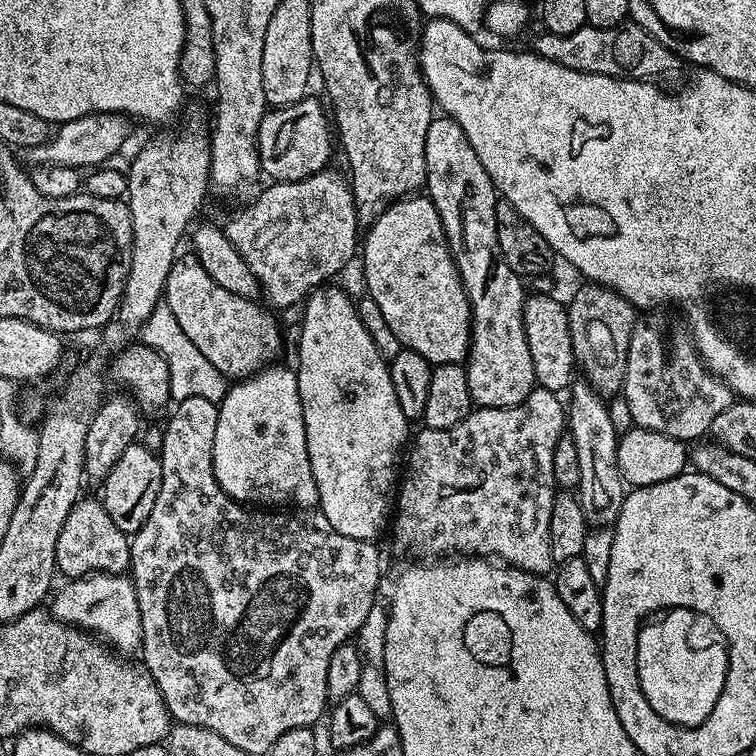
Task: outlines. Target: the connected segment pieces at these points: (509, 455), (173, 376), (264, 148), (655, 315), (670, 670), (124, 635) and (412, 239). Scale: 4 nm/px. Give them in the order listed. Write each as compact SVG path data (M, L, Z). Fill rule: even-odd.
M537 386L533 388L525 400L519 400L514 406L506 406L505 408L476 406L462 418L462 422L458 422L446 430L421 427L419 431L417 436L415 433L414 439L407 449L408 469L405 472L403 469L402 479L398 484L398 495L394 500L394 528L396 524L397 546L409 548L412 552L428 551L436 552L432 554L463 554L468 558L495 558L505 565L521 568L527 572L551 573L554 568L554 561L550 550L550 510L554 506L554 498L558 491L554 478L554 446L558 444L561 436L565 435L566 432L565 401L557 393Z
M162 302L151 312L148 323L141 329L140 340L141 343L147 344L155 352L162 353L166 360L170 370L170 388L173 401L179 402L186 398L198 397L207 398L210 402L219 405L224 399L224 395L228 393L230 384L227 377L215 370L214 366L210 366L210 362L206 362L206 358L198 350L198 346L183 333L182 327L167 304Z
M305 98L285 108L265 111L258 126L256 149L260 155L260 171L276 182L301 180L325 171L334 148L334 132L325 105L313 98Z
M648 310L637 315L628 343L622 395L629 403L635 427L696 442L709 435L714 418L734 403L734 397L705 368L687 327L664 312L667 311Z
M670 608L641 623L636 639L636 673L642 694L654 714L671 724L696 728L710 718L710 710L716 708L724 689L728 644L706 614L692 608Z
M93 574L76 578L68 582L60 593L58 592L55 593L56 601L55 596L51 601L53 604L50 604L50 611L60 623L71 624L103 638L120 654L132 652L135 648L137 651L141 647L142 626L136 601L136 587L127 575Z
M413 194L404 197L402 200L393 200L387 208L372 224L367 225L365 234L362 236L362 256L364 252L364 284L368 287L368 296L376 303L376 308L380 311L380 316L384 319L384 324L401 340L404 348L414 350L422 354L429 364L460 364L467 357L470 347L470 325L472 322L472 309L468 306L468 296L464 292L464 285L460 283L460 274L456 271L454 257L444 239L444 227L440 221L440 216L436 212L431 200L424 194Z

